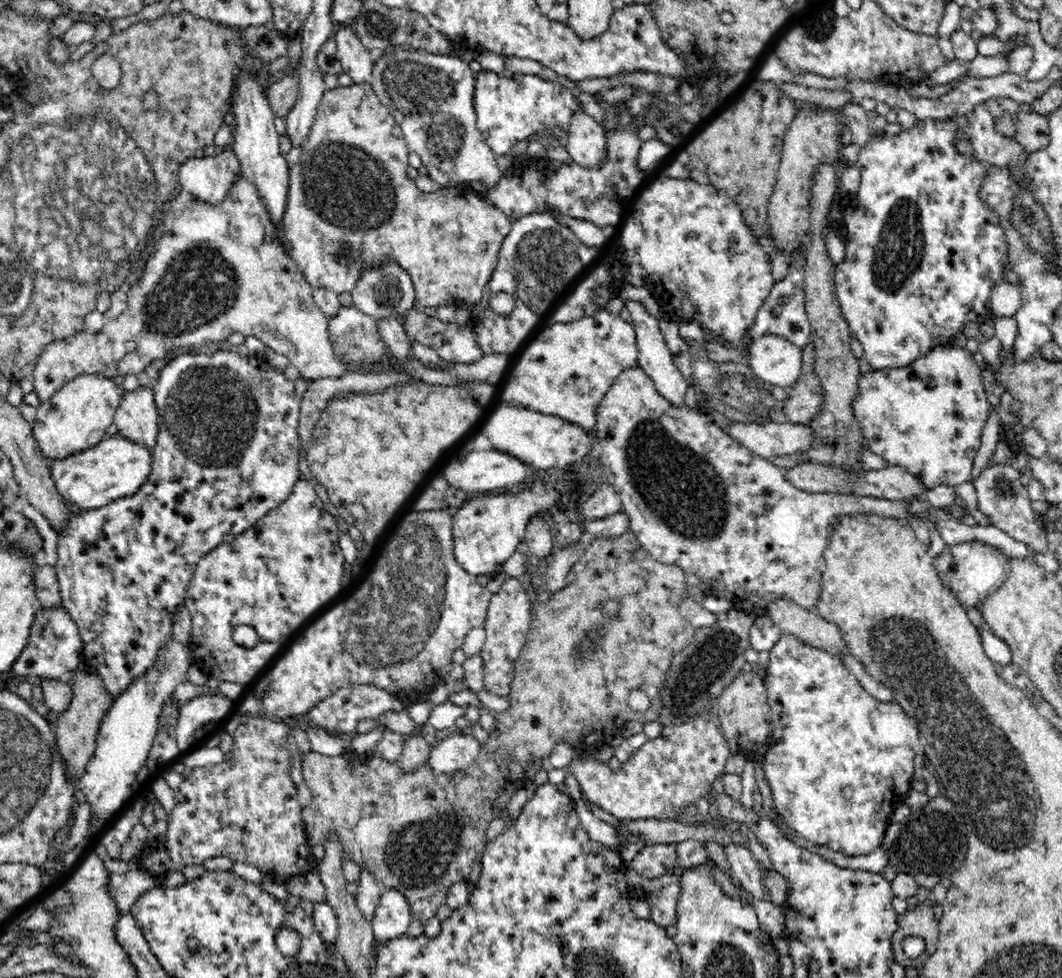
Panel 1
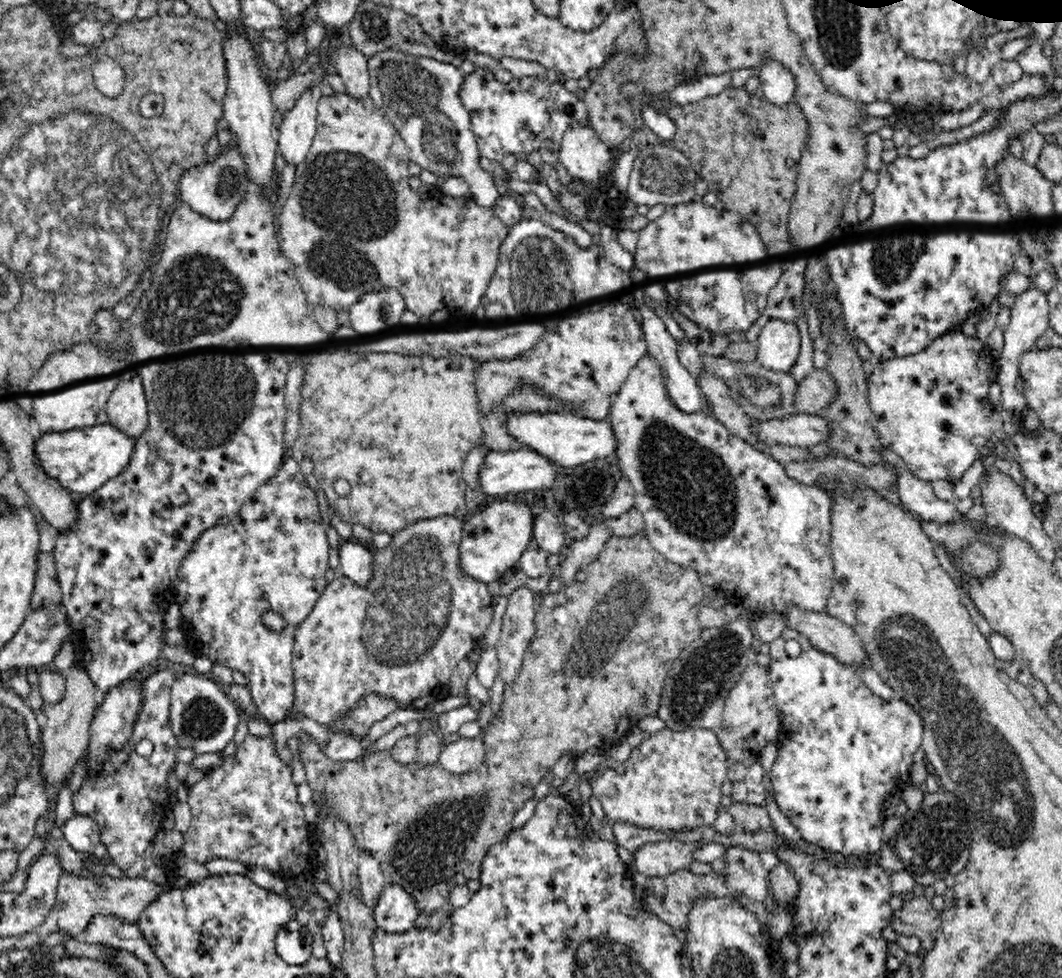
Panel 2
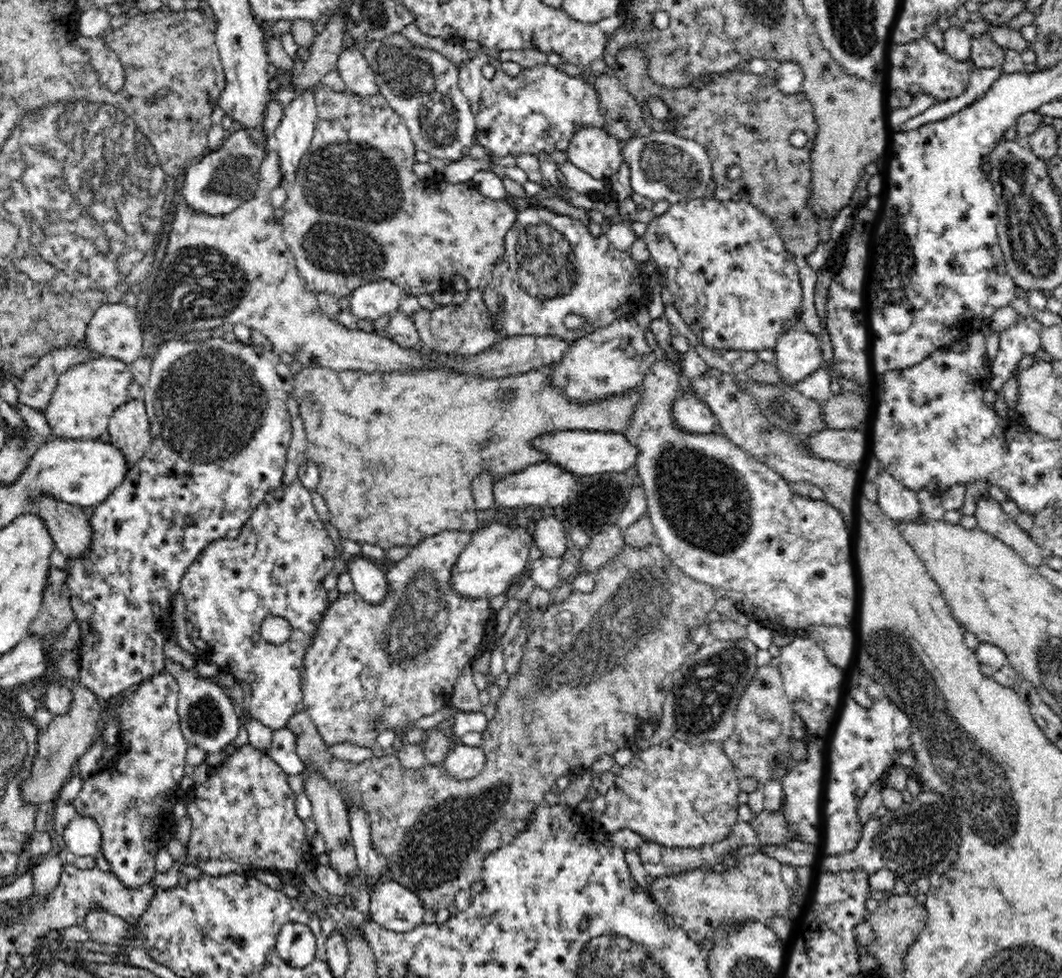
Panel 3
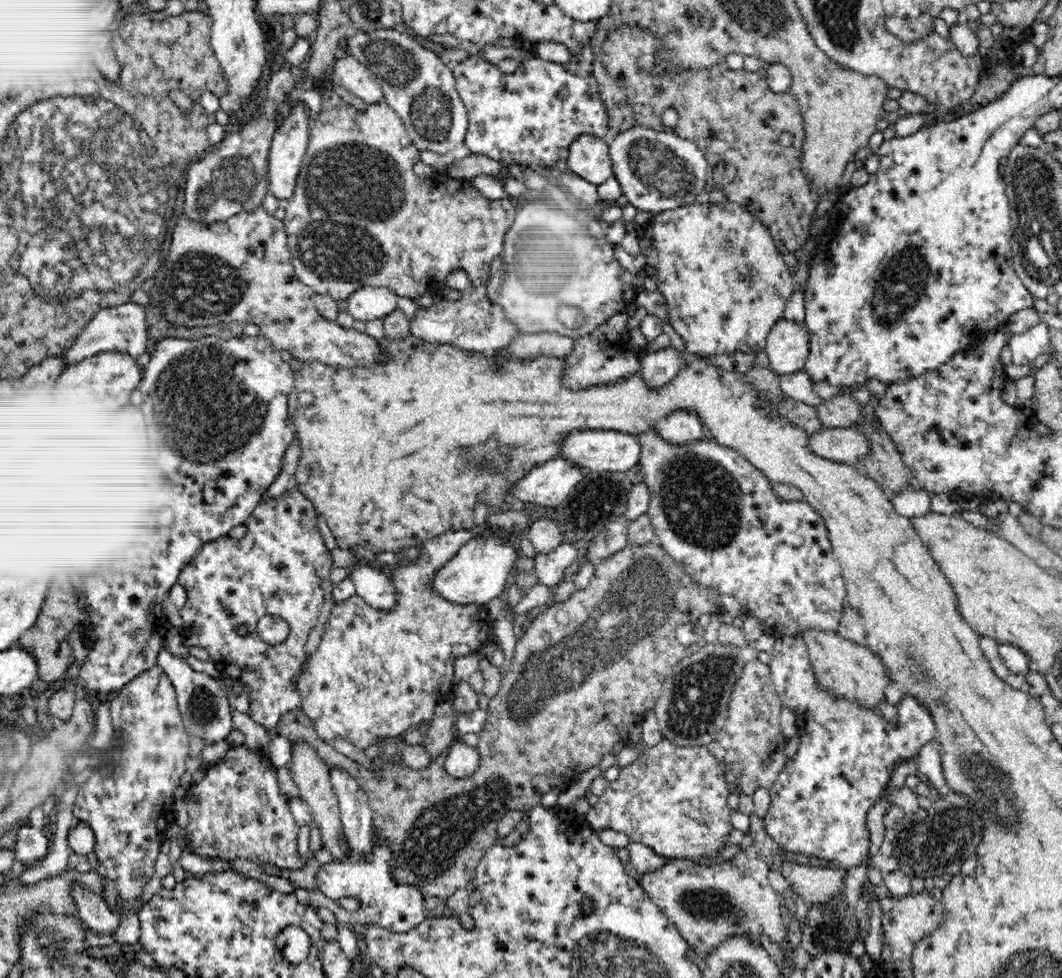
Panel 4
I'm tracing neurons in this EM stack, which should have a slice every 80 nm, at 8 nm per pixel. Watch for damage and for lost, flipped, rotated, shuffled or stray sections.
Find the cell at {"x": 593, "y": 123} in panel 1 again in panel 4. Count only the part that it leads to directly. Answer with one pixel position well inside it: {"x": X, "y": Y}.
{"x": 589, "y": 157}

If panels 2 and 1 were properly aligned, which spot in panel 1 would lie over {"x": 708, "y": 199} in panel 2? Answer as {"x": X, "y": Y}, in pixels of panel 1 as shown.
{"x": 693, "y": 176}

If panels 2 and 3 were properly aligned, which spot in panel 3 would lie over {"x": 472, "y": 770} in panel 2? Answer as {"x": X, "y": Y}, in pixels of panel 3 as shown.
{"x": 476, "y": 775}

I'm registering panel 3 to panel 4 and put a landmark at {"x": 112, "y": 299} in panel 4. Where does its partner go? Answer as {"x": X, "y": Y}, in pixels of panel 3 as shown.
{"x": 113, "y": 299}

